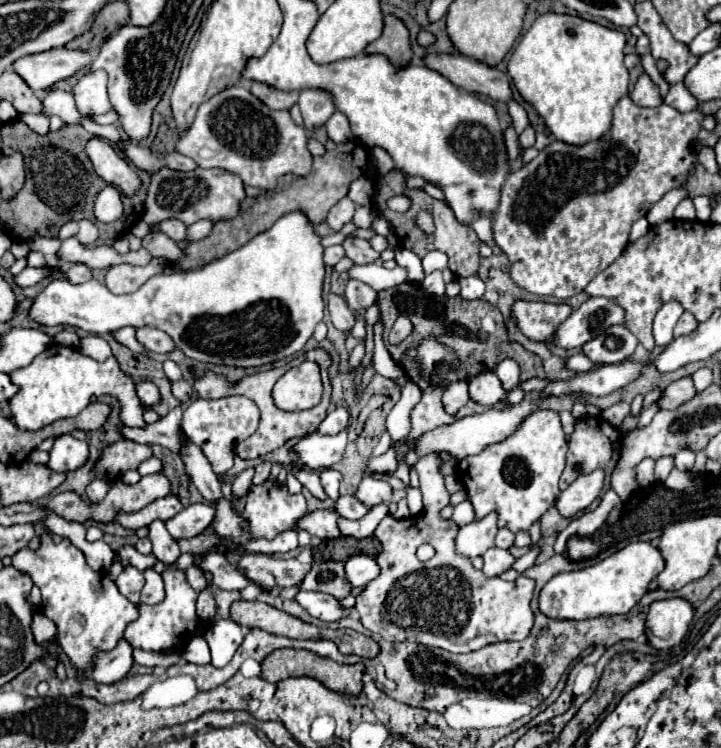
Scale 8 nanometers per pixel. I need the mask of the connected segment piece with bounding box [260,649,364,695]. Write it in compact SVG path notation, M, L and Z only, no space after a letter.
M276 649L272 651L264 661L262 661L262 671L260 677L266 679L268 683L276 683L280 679L286 677L312 677L316 681L320 681L324 687L328 687L330 691L338 691L338 693L348 693L348 695L358 695L362 691L362 675L364 675L364 665L356 663L356 665L340 665L332 659L324 659L312 651L306 649Z

